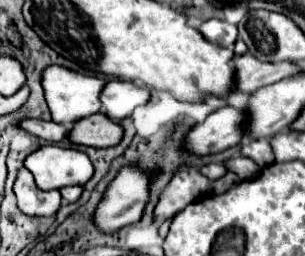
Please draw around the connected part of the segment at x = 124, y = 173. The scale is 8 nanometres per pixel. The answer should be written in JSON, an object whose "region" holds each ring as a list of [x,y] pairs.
{"region":[[[134,165],[122,167],[116,179],[108,185],[106,195],[94,213],[98,229],[112,233],[124,225],[138,221],[148,201],[148,185],[148,173]]]}

